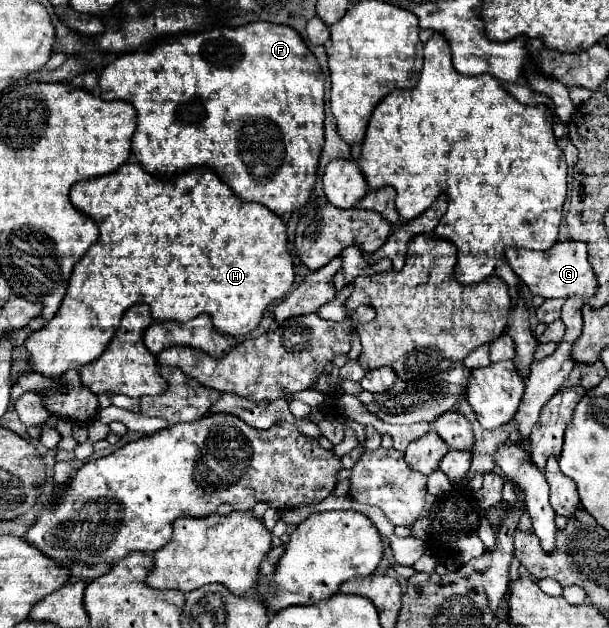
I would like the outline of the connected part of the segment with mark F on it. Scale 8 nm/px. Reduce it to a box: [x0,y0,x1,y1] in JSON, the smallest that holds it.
[98,21,324,217]

